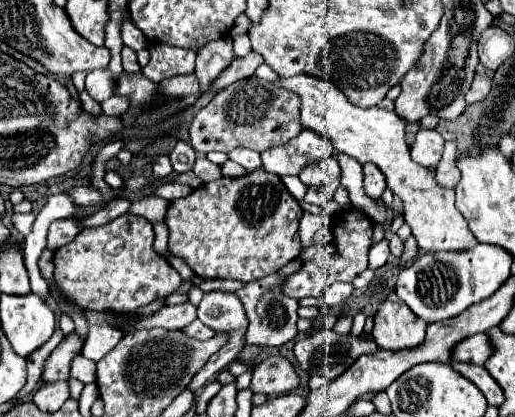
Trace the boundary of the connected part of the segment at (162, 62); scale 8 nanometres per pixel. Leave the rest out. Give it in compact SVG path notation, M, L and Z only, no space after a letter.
M158 43L149 48L149 63L145 65L145 77L163 81L175 75L187 75L195 69L195 53L189 49Z

